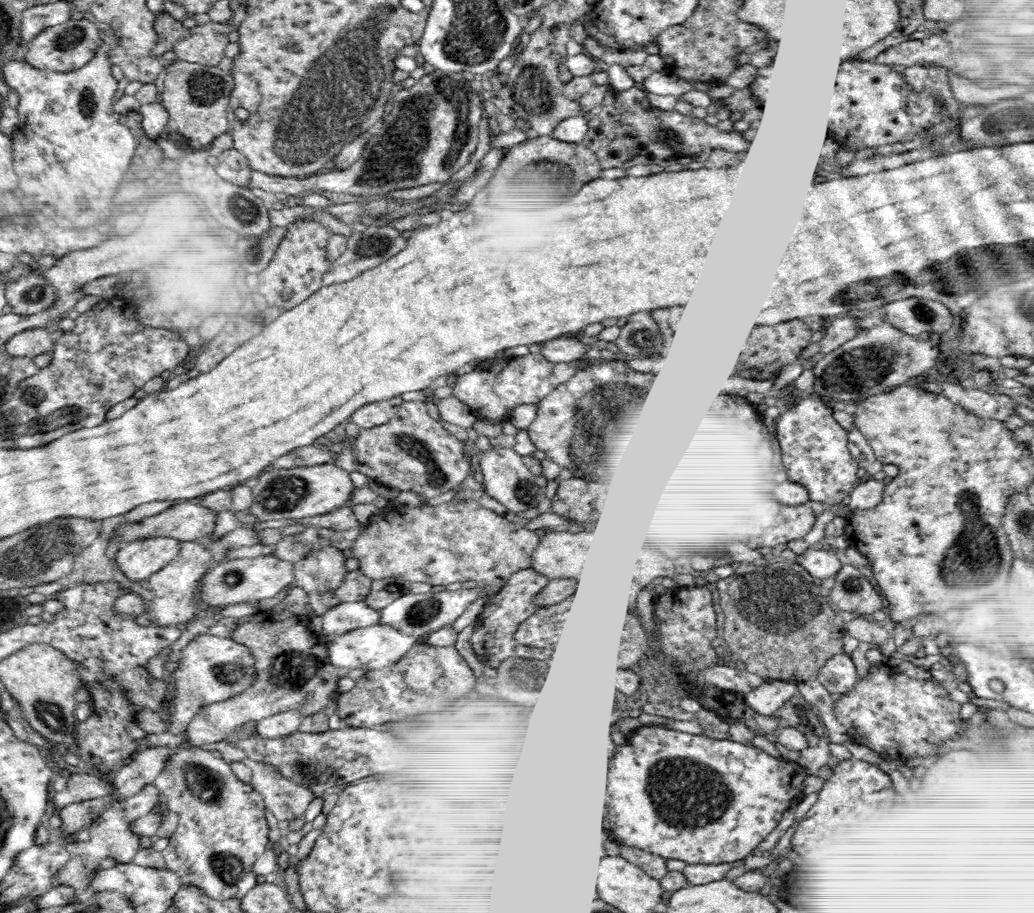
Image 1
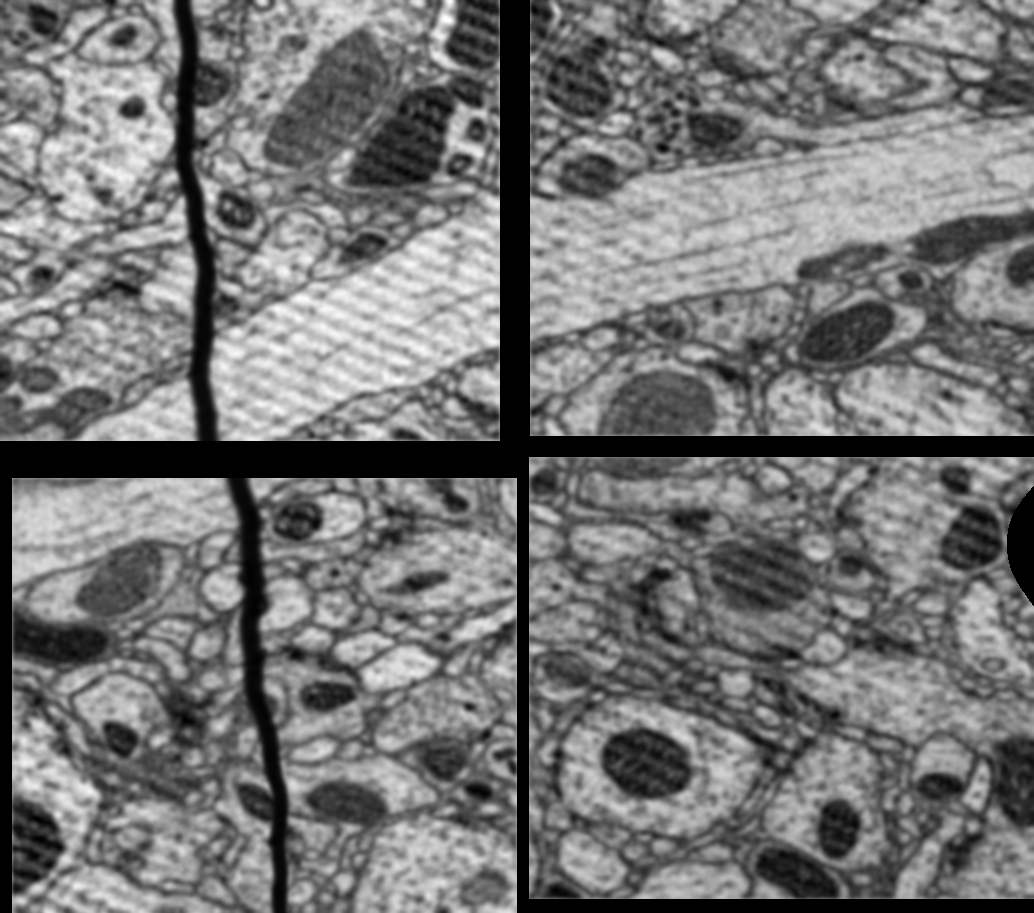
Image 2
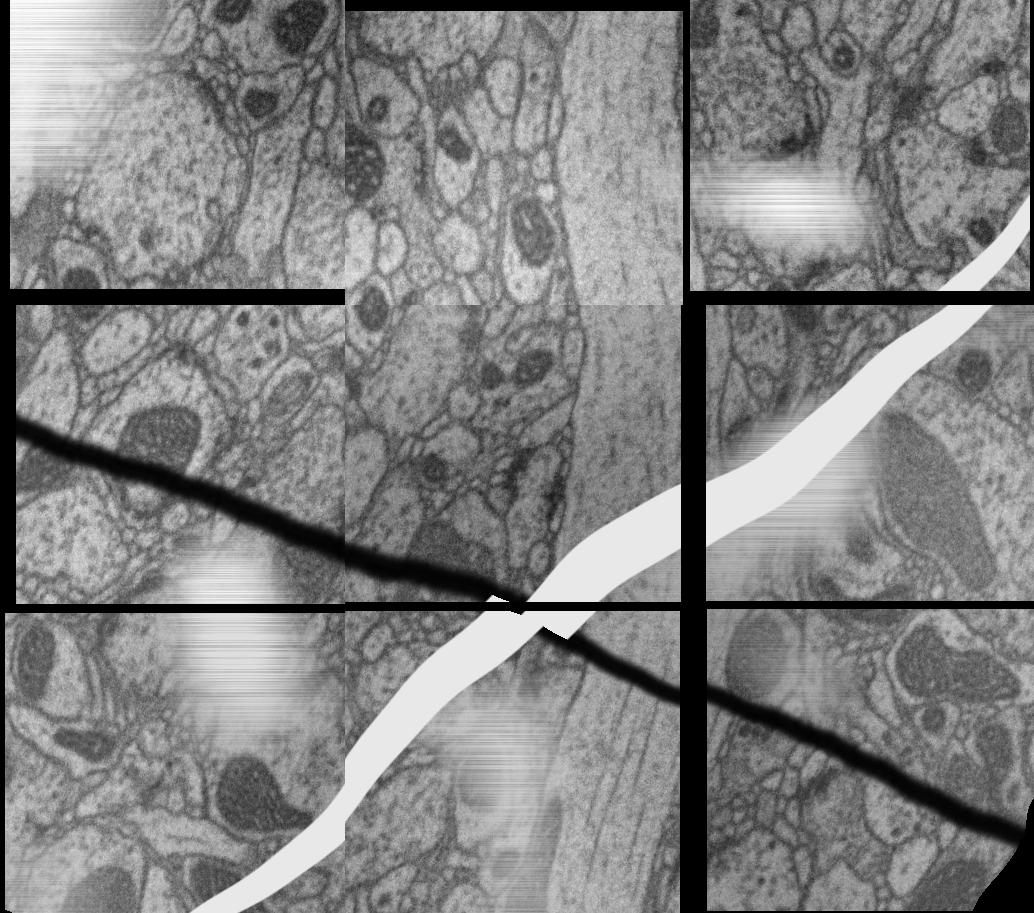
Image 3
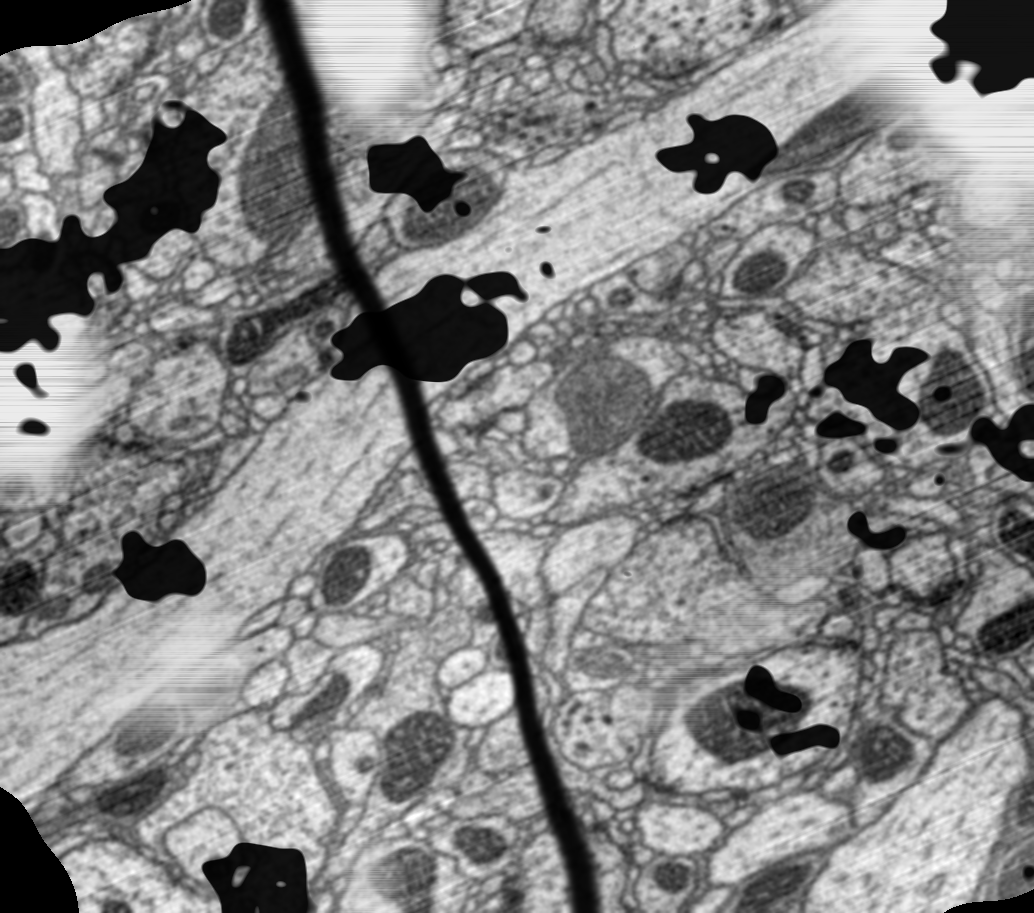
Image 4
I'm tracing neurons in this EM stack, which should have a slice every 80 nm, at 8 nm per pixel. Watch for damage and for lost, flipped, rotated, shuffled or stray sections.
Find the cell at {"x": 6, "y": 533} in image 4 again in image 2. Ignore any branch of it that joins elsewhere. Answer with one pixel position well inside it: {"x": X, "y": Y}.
{"x": 38, "y": 327}

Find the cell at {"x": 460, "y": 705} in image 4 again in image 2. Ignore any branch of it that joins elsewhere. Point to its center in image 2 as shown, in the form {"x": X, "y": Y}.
{"x": 408, "y": 664}

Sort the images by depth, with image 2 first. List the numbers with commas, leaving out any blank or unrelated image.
2, 1, 3, 4

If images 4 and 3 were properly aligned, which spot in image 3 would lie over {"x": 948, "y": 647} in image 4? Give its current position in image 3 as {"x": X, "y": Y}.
{"x": 77, "y": 587}

